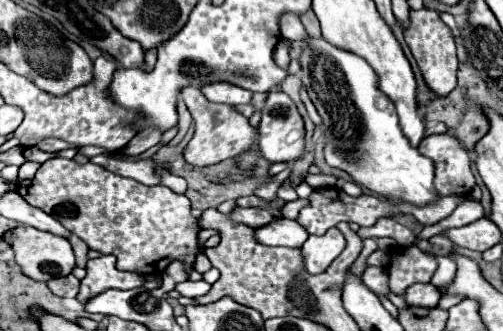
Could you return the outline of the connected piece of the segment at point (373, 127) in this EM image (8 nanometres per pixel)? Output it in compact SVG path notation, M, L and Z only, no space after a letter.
M306 39L310 45L302 53L302 83L308 89L308 95L312 103L316 105L322 127L324 127L324 157L330 167L346 171L358 185L370 189L374 195L386 197L386 199L400 199L404 203L412 203L416 207L426 207L434 201L438 201L438 193L434 187L434 163L428 157L422 157L404 137L398 117L394 111L392 101L380 91L378 87L378 75L374 69L354 53L336 49L334 45L328 45L324 39Z

